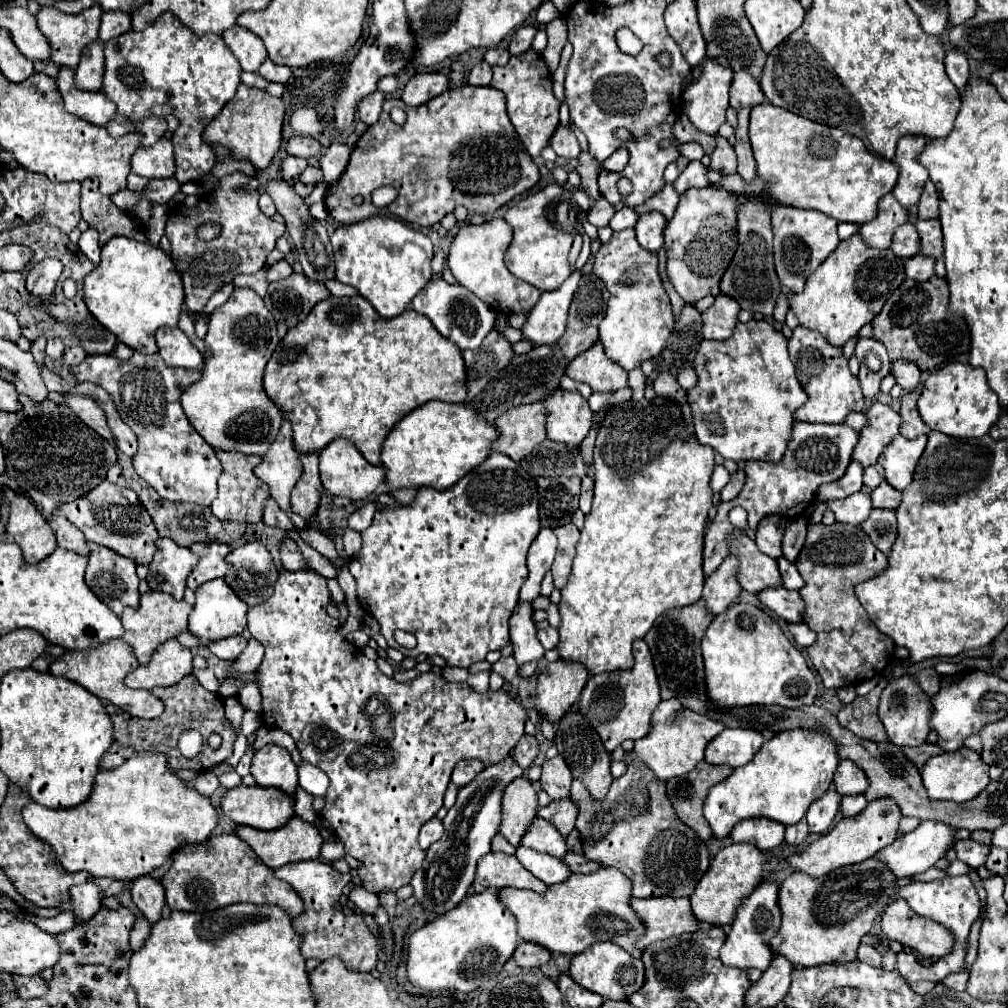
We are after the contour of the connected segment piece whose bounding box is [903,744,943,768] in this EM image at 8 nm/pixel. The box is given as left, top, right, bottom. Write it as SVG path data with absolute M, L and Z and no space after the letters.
M921 744L921 746L915 746L915 748L903 748L903 752L907 754L907 758L909 758L917 768L921 768L931 756L941 754L943 750L941 750L937 744Z

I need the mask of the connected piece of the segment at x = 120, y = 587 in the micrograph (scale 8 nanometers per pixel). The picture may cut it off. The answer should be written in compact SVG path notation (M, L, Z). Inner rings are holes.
M91 544L85 584L117 616L121 616L127 606L139 606L139 578L135 574L135 562L107 550L105 546Z

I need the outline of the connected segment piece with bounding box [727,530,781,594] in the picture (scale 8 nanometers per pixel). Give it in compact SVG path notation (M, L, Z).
M733 530L731 538L727 538L727 546L729 554L739 560L737 582L743 586L743 590L757 594L769 586L781 586L777 562L765 556L747 534Z

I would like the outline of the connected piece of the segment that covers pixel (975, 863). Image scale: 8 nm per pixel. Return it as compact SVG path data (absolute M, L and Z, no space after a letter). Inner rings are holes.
M967 838L967 840L959 840L955 844L955 852L957 852L957 858L961 862L965 862L967 866L979 868L981 864L985 864L985 860L987 860L987 856L991 852L991 846L975 842L973 838Z

